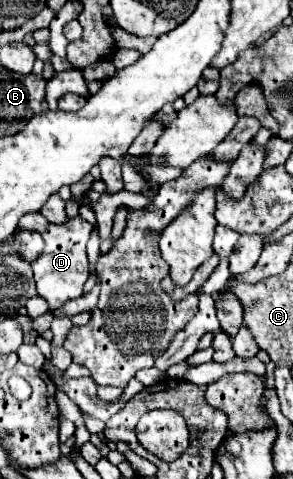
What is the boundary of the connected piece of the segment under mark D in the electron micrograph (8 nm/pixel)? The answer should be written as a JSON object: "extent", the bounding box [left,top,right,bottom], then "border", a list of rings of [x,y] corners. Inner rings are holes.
{"extent":[18,213,90,313],"border":[[[28,213],[20,219],[18,231],[38,231],[44,239],[44,249],[40,251],[40,257],[32,261],[32,269],[36,279],[36,291],[42,299],[46,299],[48,313],[54,313],[56,309],[64,307],[66,301],[80,297],[84,293],[82,287],[90,275],[86,253],[86,245],[90,239],[90,223],[82,217],[74,217],[66,219],[60,225],[52,225],[40,213]]]}

